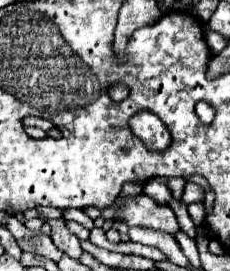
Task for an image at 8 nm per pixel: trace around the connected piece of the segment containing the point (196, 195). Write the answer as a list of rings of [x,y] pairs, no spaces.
[[[187,184],[187,186],[185,186],[185,192],[183,192],[183,198],[181,198],[181,202],[185,202],[185,204],[191,204],[191,202],[197,202],[201,196],[203,196],[203,190],[201,190],[201,186],[197,186],[197,184]]]

